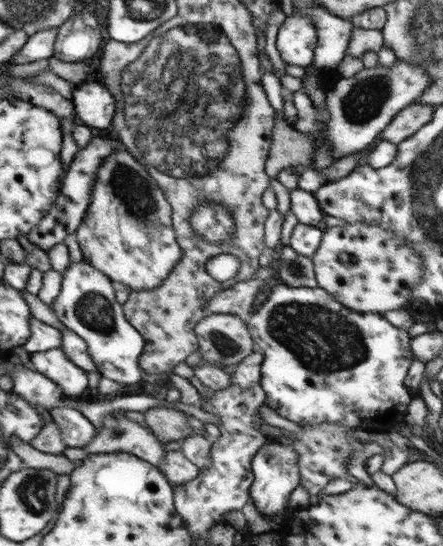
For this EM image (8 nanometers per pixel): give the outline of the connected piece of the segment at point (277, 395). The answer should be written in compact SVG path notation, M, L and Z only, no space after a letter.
M280 283L273 286L272 291L264 303L261 303L257 310L251 315L248 322L249 330L252 332L259 351L264 355L264 364L262 365L262 386L266 390L267 405L275 410L279 415L303 424L323 424L324 422L336 422L345 426L356 426L359 429L365 429L372 433L380 431L394 431L398 423L405 423L405 410L408 410L411 394L405 388L405 374L409 364L413 362L414 354L410 346L411 337L404 329L393 326L382 314L375 312L357 312L341 304L332 294L329 294L324 288L297 288L294 286Z

